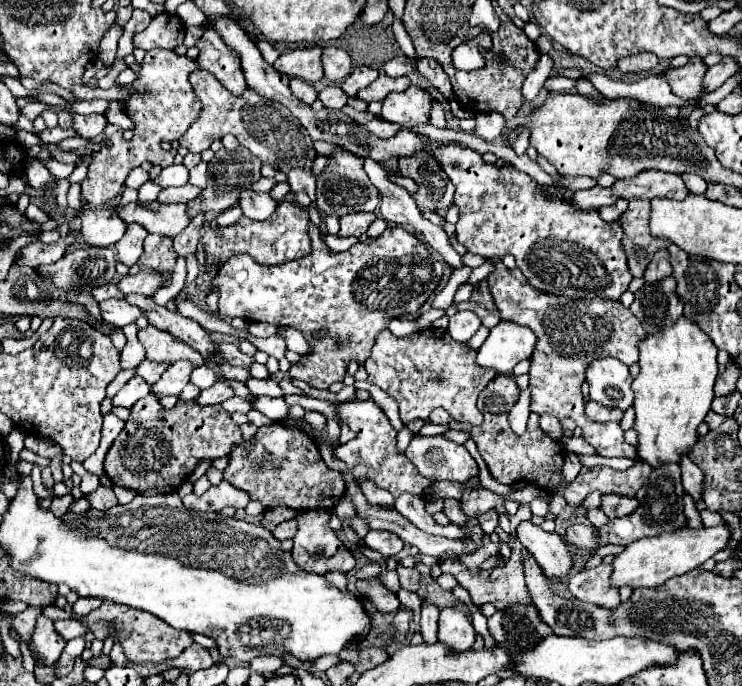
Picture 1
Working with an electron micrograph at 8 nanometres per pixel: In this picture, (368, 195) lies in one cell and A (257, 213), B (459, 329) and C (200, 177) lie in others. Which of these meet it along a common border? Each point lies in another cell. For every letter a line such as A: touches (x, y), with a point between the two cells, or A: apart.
A: apart
B: apart
C: apart

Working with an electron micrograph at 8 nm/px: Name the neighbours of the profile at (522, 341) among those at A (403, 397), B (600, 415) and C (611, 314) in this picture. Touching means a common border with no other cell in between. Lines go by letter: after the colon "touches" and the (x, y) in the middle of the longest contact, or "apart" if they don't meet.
A: touches (483, 368)
B: apart
C: touches (526, 327)

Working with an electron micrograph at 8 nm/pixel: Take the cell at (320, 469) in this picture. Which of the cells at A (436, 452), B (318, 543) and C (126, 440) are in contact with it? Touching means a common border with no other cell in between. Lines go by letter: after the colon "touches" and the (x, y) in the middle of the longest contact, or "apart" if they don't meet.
A: apart
B: touches (315, 508)
C: touches (233, 446)

